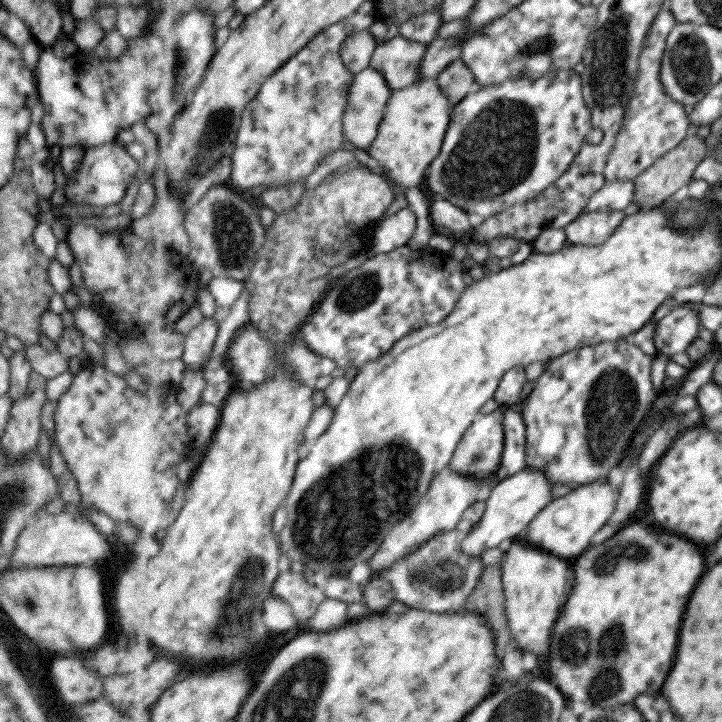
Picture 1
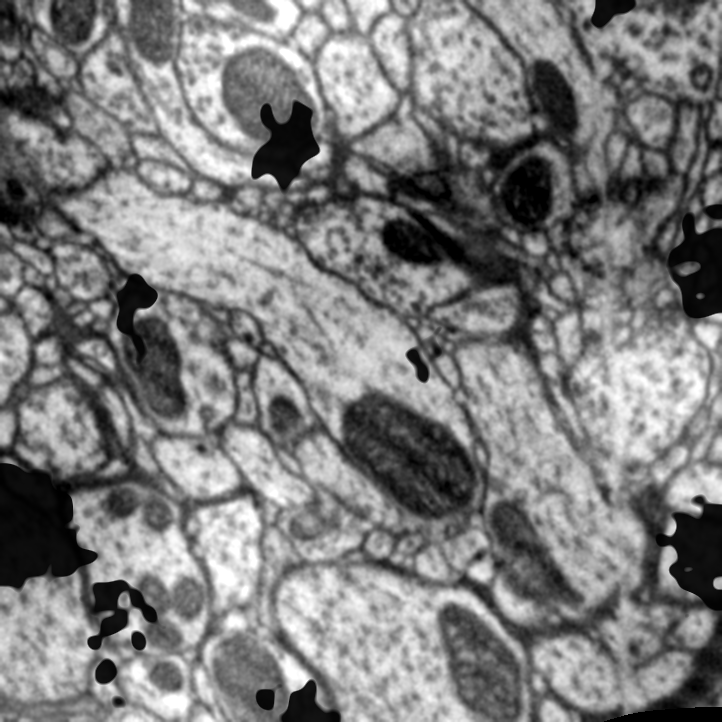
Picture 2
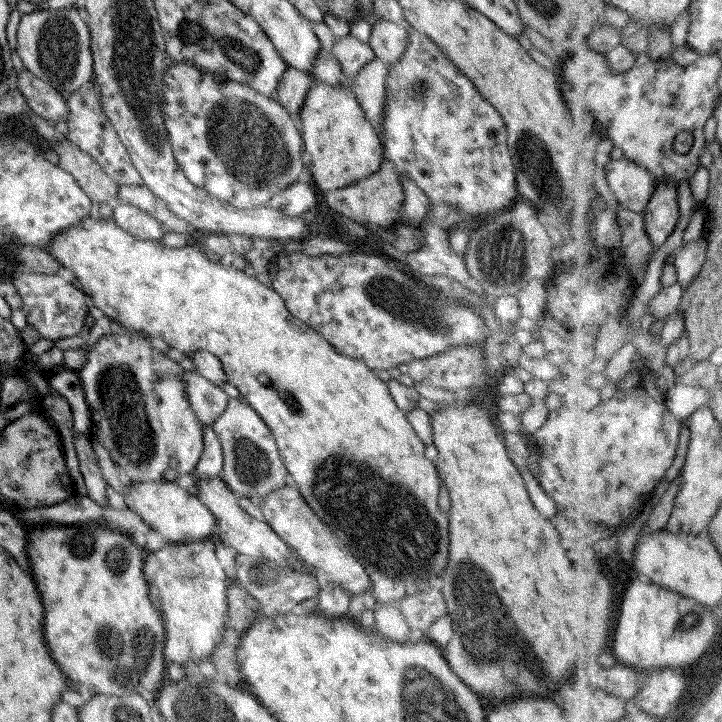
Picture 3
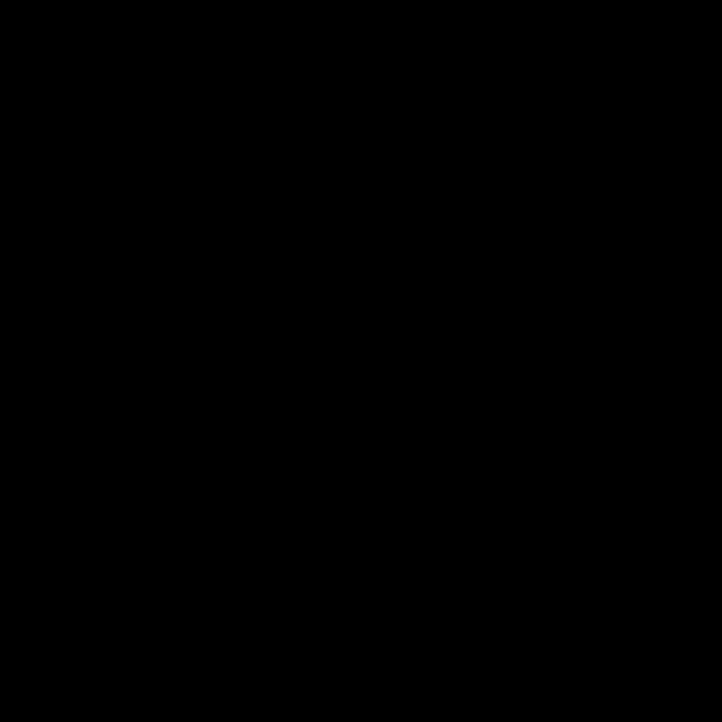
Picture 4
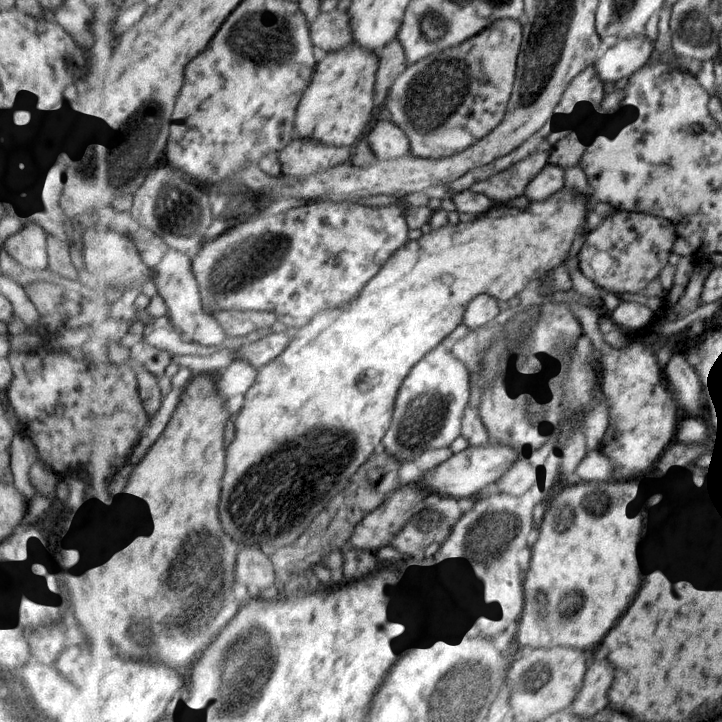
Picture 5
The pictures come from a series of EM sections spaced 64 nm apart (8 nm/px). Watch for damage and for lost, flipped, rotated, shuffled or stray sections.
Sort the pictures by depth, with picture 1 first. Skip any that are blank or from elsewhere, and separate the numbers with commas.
1, 2, 3, 5

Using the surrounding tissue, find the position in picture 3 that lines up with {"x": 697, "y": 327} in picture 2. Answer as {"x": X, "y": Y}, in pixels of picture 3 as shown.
{"x": 667, "y": 391}

